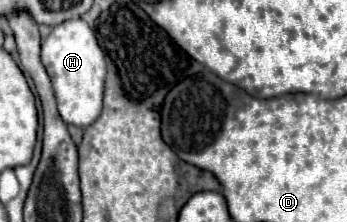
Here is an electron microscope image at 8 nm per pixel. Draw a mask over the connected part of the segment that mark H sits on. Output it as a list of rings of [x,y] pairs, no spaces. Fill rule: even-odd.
[[[70,18],[54,26],[52,32],[42,40],[42,64],[50,74],[62,120],[80,128],[92,124],[102,110],[106,60],[96,40],[96,34],[88,26],[88,22],[82,18]]]

